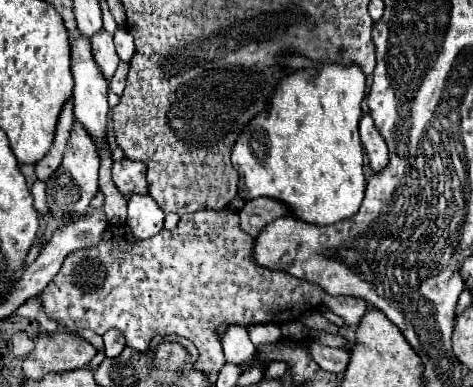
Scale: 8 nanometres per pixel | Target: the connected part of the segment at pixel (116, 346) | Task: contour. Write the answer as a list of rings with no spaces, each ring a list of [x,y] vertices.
[[[109,330],[109,334],[103,334],[103,340],[105,340],[107,358],[117,358],[121,354],[121,350],[125,348],[125,338],[121,338],[121,334],[117,334],[117,330]]]

